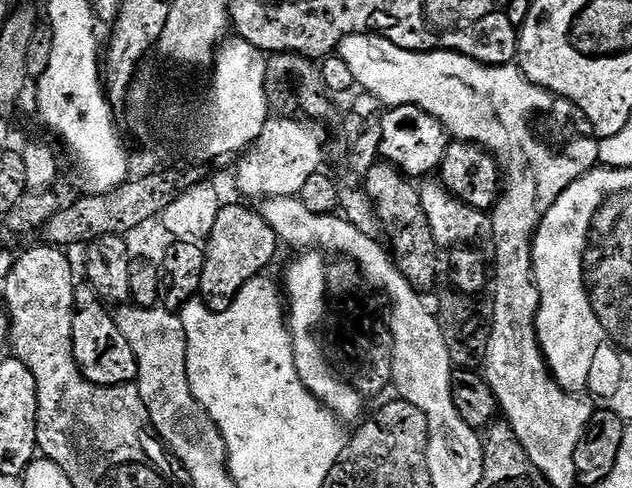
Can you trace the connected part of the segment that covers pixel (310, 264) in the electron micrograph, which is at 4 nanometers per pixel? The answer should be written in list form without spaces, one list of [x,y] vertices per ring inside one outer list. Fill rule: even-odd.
[[[305,251],[296,256],[296,260],[287,268],[282,288],[286,299],[286,321],[291,332],[291,348],[294,351],[294,366],[303,386],[319,400],[341,423],[357,425],[365,415],[365,397],[355,389],[352,383],[337,376],[325,350],[316,346],[312,338],[312,328],[322,316],[322,267],[327,261],[321,251]],[[356,408],[356,414],[350,412]]]

